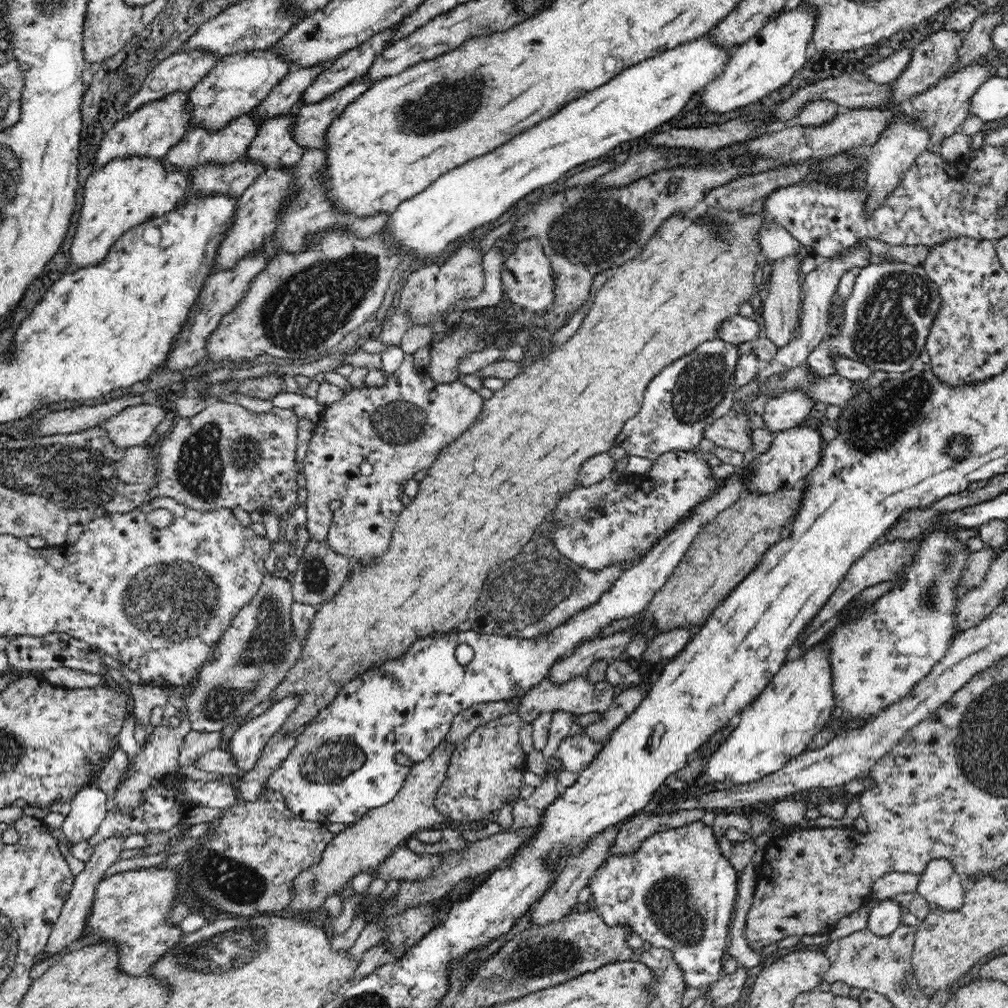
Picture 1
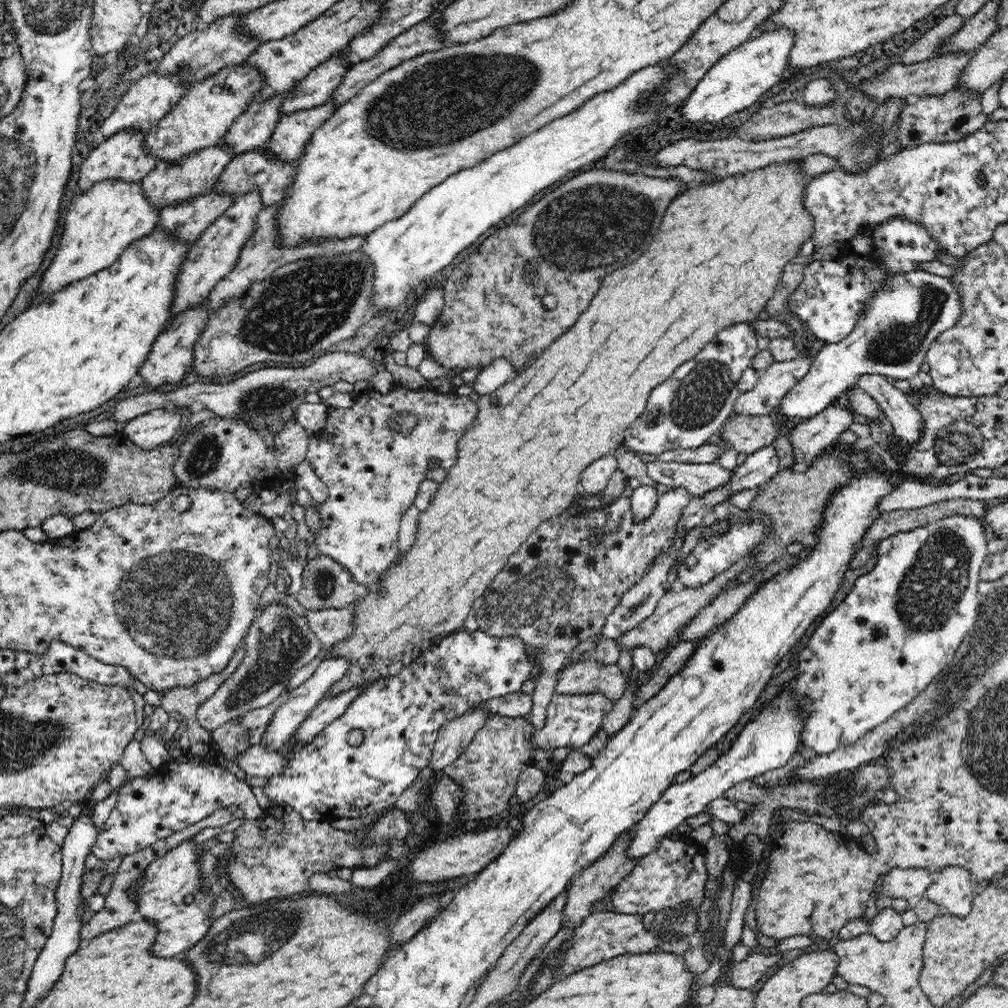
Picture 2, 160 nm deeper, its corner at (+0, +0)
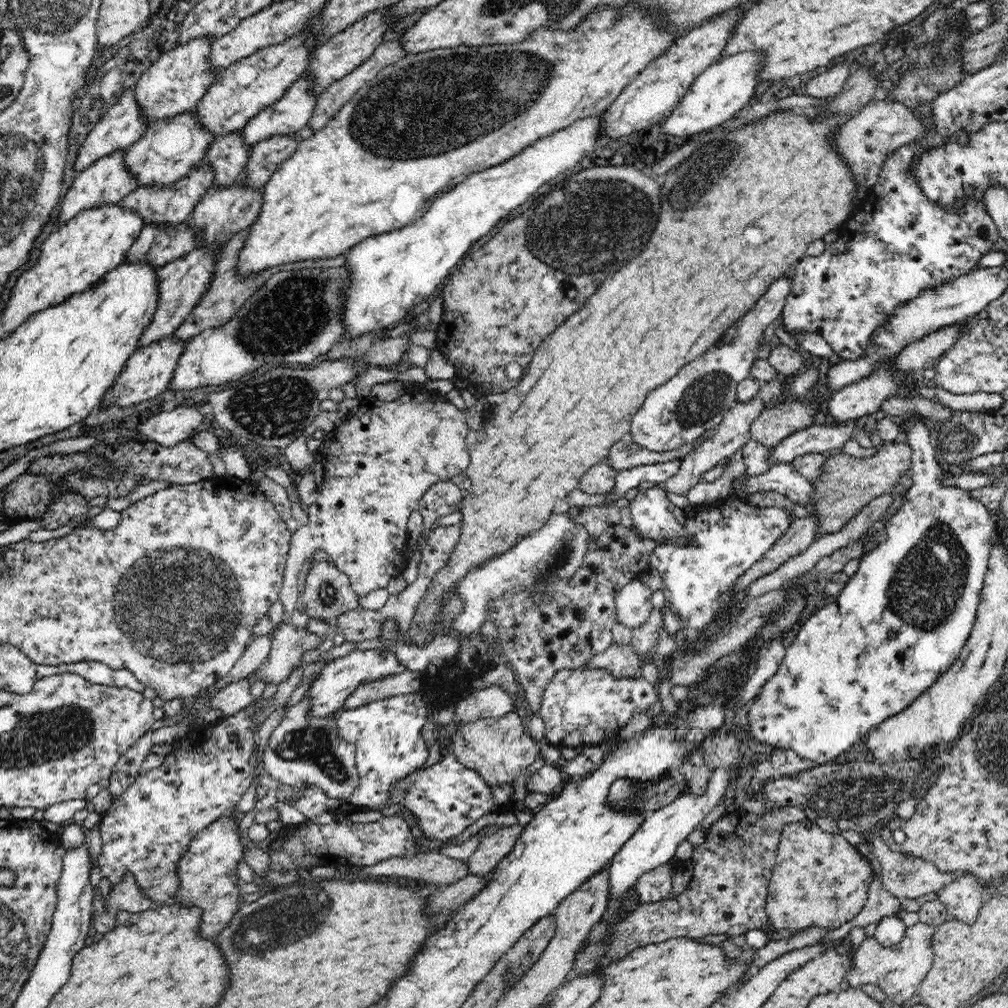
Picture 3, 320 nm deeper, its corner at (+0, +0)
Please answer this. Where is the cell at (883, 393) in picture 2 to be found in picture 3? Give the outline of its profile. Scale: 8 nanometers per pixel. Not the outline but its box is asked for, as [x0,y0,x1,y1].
[748,417,998,765]

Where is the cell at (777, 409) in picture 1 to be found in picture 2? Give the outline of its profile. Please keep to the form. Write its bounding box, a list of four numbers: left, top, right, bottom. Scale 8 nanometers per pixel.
[779,271,964,418]

